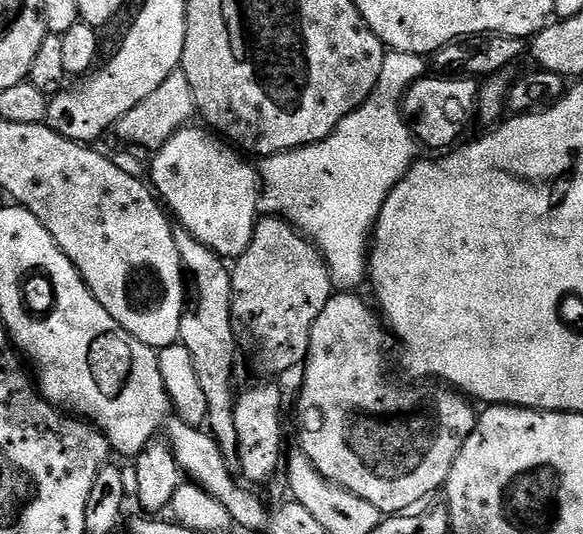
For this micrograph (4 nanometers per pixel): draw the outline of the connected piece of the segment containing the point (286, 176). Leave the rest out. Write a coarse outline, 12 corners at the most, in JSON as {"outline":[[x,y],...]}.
{"outline":[[387,49],[324,140],[260,162],[260,206],[368,278],[384,200],[419,157],[402,100],[427,77]]}

